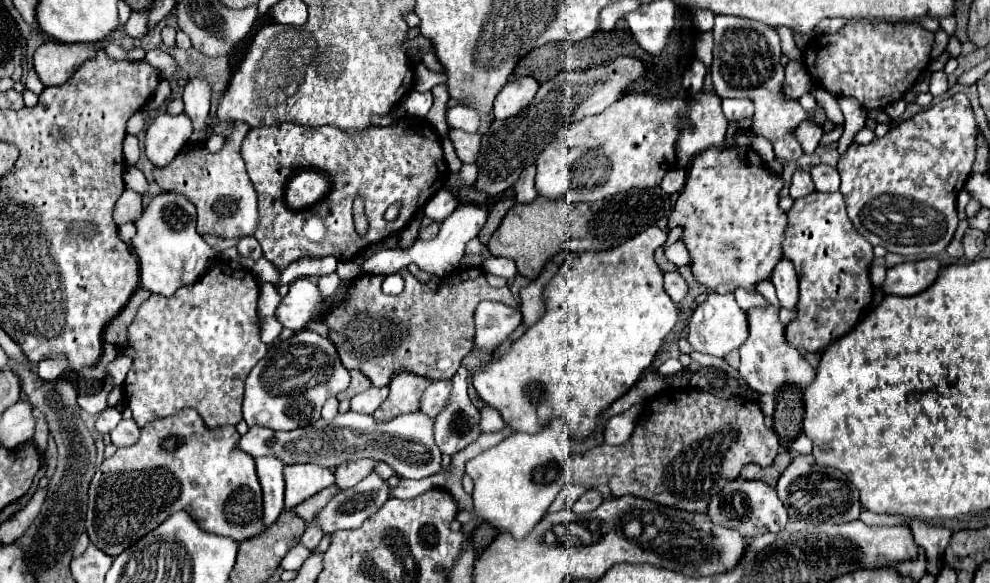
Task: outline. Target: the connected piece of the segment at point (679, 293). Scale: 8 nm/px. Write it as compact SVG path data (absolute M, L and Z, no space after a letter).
M676 271L664 273L664 289L674 299L674 303L680 303L688 293L688 285L684 283L684 279Z

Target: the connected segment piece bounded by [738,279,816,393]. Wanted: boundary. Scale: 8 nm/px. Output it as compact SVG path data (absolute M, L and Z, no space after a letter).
M766 279L764 283L756 283L756 289L770 301L768 309L750 309L748 311L748 325L750 325L750 337L744 341L744 345L740 347L740 375L746 381L746 385L758 393L776 393L776 387L784 387L784 383L792 383L800 389L806 389L816 371L810 367L810 363L800 355L800 351L792 349L786 345L784 341L784 325L778 319L778 299L776 299L776 291L774 285L770 283L770 279Z

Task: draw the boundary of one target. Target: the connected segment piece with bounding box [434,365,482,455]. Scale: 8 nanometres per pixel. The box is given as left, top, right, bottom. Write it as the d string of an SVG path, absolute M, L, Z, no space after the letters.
M460 365L452 377L452 393L448 403L434 419L434 439L442 453L456 455L480 435L480 411L468 397L468 365Z

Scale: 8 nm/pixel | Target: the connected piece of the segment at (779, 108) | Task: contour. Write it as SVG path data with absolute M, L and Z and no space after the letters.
M716 15L716 23L712 31L714 31L714 61L710 67L710 75L712 75L716 95L752 99L756 103L754 131L772 141L776 159L796 161L798 157L802 157L804 151L794 139L792 129L798 127L802 121L824 125L826 111L818 103L816 111L808 113L798 101L780 97L780 89L784 81L784 67L780 63L782 51L780 51L778 33L764 23L756 23L752 19L728 17L728 15Z

